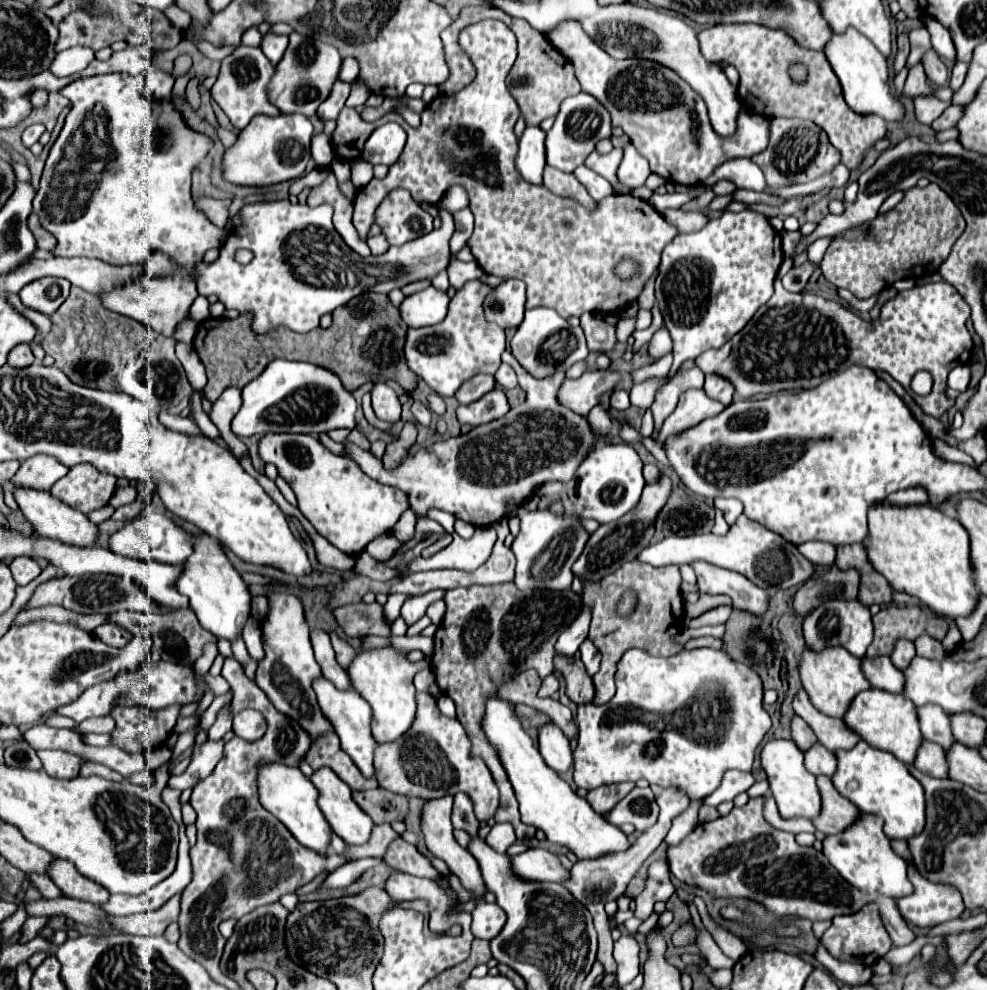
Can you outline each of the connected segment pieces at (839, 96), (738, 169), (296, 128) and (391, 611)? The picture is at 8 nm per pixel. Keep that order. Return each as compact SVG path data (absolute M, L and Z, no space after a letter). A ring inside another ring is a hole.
M719 24L701 30L697 38L701 54L707 58L707 62L727 62L737 68L743 106L747 106L755 114L763 114L769 118L797 116L813 120L827 132L831 144L841 150L841 162L847 168L857 168L873 142L885 136L887 126L883 118L877 118L877 114L855 114L847 106L839 80L835 78L835 72L831 70L825 54L799 46L783 30L771 30L761 24ZM793 62L801 62L807 66L807 82L795 84L789 78L787 70Z
M733 158L731 162L723 162L723 166L717 166L715 174L711 174L703 184L711 187L722 179L730 180L740 189L755 190L755 192L767 190L763 172L749 158Z
M279 114L275 118L271 116L255 116L237 136L237 142L233 146L229 146L223 152L223 178L231 184L237 186L273 186L285 180L293 180L299 178L305 172L305 166L311 158L309 152L309 144L311 144L311 136L313 136L313 124L309 122L307 116L303 114Z
M391 594L389 596L389 600L385 604L385 620L387 622L393 622L395 618L399 618L399 610L407 598L411 598L411 596L407 596L407 594Z

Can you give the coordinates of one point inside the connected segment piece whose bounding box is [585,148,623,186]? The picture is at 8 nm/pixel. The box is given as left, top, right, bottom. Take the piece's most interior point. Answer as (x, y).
(607, 165)

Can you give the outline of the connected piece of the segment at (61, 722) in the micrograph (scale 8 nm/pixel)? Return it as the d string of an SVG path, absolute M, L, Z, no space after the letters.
M53 714L49 720L47 720L49 726L55 726L55 728L69 728L69 730L77 730L77 722L71 722L71 718L65 718L65 716L59 716L59 714Z

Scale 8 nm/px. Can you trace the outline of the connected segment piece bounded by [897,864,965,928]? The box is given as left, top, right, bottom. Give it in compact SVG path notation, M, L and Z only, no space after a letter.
M909 864L907 876L913 882L913 894L897 900L903 918L911 920L919 928L931 928L963 914L965 906L959 890L927 882L927 878L923 878L913 864Z

